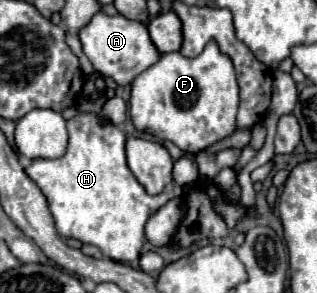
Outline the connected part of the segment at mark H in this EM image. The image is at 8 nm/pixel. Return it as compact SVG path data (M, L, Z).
M78 114L68 120L68 134L68 150L62 158L36 158L26 168L26 174L46 196L60 236L98 246L110 260L136 262L146 242L144 226L148 218L184 190L170 182L160 196L150 196L126 166L126 136L112 124L100 126L96 114Z

